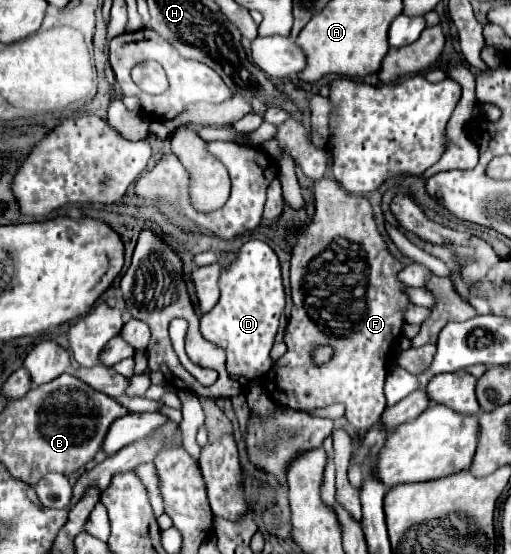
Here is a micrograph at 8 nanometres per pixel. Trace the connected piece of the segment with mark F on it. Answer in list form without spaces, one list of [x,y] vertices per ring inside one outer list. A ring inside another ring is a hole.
[[[288,118],[286,124],[278,128],[276,138],[264,142],[262,148],[272,158],[280,158],[282,150],[290,152],[294,162],[300,164],[302,172],[314,180],[314,216],[300,230],[288,232],[288,242],[292,244],[292,258],[290,258],[292,312],[284,332],[288,352],[273,364],[272,380],[278,390],[270,390],[270,394],[276,404],[298,412],[310,412],[342,402],[346,404],[348,422],[360,432],[366,432],[372,428],[372,422],[380,420],[386,408],[382,388],[388,374],[388,360],[394,352],[394,340],[400,336],[404,324],[404,310],[410,304],[408,296],[402,292],[404,284],[396,280],[396,274],[400,272],[402,266],[388,254],[384,240],[376,230],[370,202],[360,194],[348,194],[338,182],[324,180],[326,158],[330,156],[330,152],[314,148],[304,126],[298,120]],[[318,342],[328,342],[336,350],[334,358],[322,368],[316,368],[310,362],[310,348],[316,346]]]

